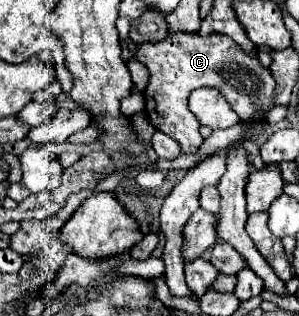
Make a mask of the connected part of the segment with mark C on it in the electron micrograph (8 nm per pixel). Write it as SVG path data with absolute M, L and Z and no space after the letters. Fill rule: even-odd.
M177 33L155 45L137 45L137 59L147 65L151 81L145 89L145 113L151 125L175 139L181 145L183 155L193 155L203 137L199 133L199 121L187 109L187 97L193 89L215 87L223 93L241 121L253 115L265 115L275 105L275 79L257 57L247 55L233 39L225 35L199 37L197 33Z

